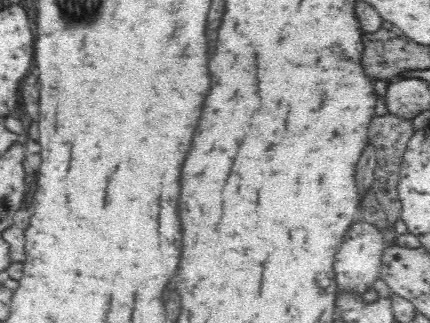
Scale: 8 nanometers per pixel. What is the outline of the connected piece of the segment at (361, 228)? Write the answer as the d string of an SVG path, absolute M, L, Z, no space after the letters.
M359 218L354 221L336 253L334 269L336 269L339 290L350 290L350 292L354 290L364 294L368 288L372 287L372 283L380 276L384 249L385 243L379 228Z

